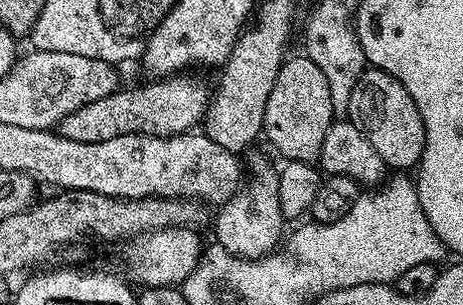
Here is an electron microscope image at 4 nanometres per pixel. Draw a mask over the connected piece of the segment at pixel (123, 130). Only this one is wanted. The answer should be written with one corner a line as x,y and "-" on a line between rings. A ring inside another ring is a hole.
190,75
150,79
147,85
138,85
135,89
122,87
112,95
104,95
104,99
84,103
84,107
72,111
72,115
64,115
56,132
62,137
76,139
76,143
104,143
104,139
116,139
116,135
133,133
175,137
178,133
191,132
203,124
206,109
210,106
212,89
200,78
186,76

